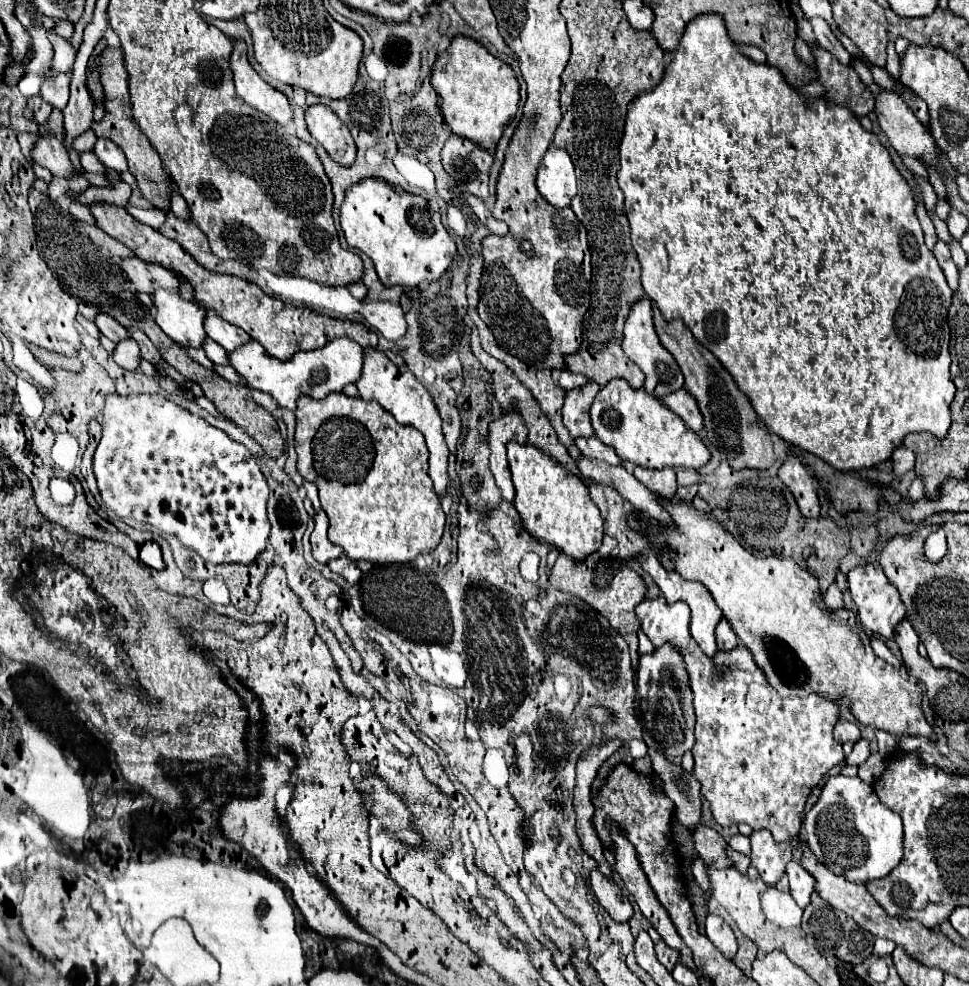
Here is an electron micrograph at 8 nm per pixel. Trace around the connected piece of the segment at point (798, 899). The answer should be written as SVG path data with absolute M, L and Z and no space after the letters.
M791 861L787 865L787 877L789 877L789 887L791 887L791 897L795 899L795 903L799 907L807 907L809 905L809 897L813 893L815 887L815 879L811 873L803 871L803 867L795 861Z

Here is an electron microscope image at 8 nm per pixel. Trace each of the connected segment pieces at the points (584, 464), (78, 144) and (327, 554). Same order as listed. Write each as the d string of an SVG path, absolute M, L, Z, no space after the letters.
M579 455L577 467L583 477L589 477L597 483L605 483L615 487L635 509L643 511L645 515L669 523L669 513L661 505L661 497L653 491L649 491L643 483L639 483L631 473L627 473L621 465L609 465L609 463L597 463L597 459L587 459Z
M92 129L81 135L80 137L76 138L73 142L73 150L75 151L82 151L83 144L92 144L92 151L93 147L96 143L96 136Z
M319 511L315 515L315 529L311 533L311 547L313 547L313 557L323 565L327 565L329 561L343 555L343 549L339 545L333 545L327 539L327 527L329 527L329 519L327 519L325 511Z

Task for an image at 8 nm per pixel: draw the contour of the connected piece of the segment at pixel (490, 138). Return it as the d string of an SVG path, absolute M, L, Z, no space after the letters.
M455 35L447 51L435 61L431 83L439 95L441 113L451 131L479 147L495 149L505 125L517 113L519 83L515 71L501 59L493 57L475 39Z

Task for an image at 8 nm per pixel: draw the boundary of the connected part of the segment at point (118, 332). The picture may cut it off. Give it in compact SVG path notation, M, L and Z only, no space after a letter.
M97 313L97 315L95 315L95 325L97 325L97 329L99 329L105 337L109 337L113 343L119 343L121 339L129 337L127 329L125 329L123 325L115 323L115 319L111 319L111 315Z

